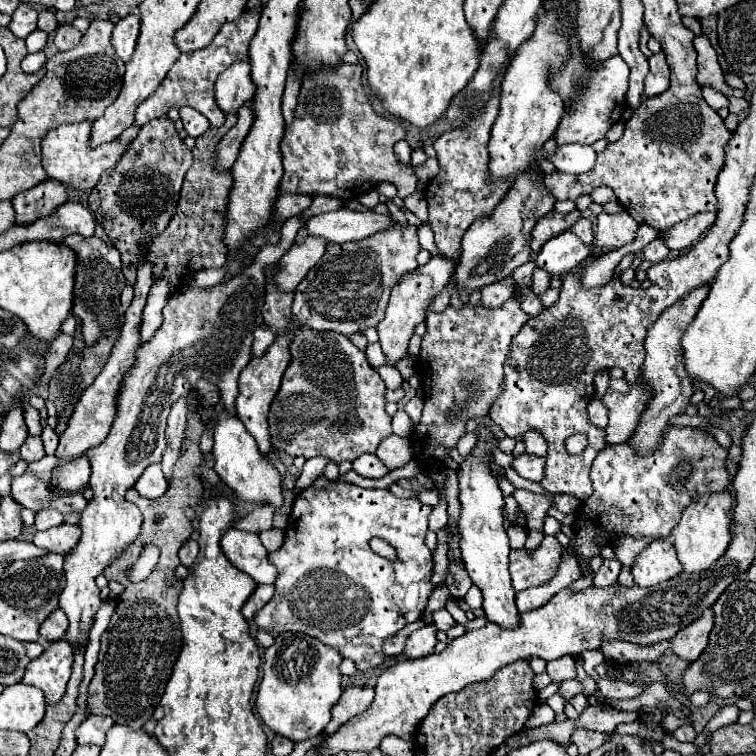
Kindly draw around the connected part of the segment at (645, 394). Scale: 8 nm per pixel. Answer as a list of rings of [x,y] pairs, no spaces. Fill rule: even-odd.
[[[638,379],[638,383],[630,389],[628,395],[622,395],[618,391],[606,391],[604,393],[604,403],[608,407],[608,427],[606,427],[606,441],[610,445],[618,445],[618,443],[626,443],[632,433],[634,427],[638,425],[638,413],[644,411],[648,399],[650,399],[650,391],[648,387]]]

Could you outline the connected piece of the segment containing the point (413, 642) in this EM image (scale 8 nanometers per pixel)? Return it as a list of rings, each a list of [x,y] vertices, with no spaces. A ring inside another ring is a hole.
[[[424,625],[422,629],[414,631],[404,647],[404,657],[406,659],[424,659],[430,653],[434,653],[434,645],[438,643],[436,639],[436,627],[434,625]]]

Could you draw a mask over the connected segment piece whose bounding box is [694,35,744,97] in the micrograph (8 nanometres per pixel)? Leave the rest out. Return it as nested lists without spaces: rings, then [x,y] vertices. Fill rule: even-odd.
[[[700,35],[694,39],[694,49],[698,51],[698,75],[696,81],[700,87],[712,87],[718,93],[726,95],[726,97],[744,97],[744,91],[740,89],[732,89],[726,85],[722,69],[718,65],[718,57],[716,51],[712,49],[710,41],[706,35]]]

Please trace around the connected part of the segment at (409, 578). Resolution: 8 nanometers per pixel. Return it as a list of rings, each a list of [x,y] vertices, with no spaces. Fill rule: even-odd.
[[[324,475],[318,477],[308,489],[296,495],[284,545],[268,557],[278,569],[278,579],[274,583],[276,593],[274,599],[258,611],[254,623],[276,633],[306,633],[334,647],[342,657],[352,659],[360,671],[378,667],[384,659],[384,639],[396,635],[406,623],[422,617],[432,593],[432,553],[424,543],[428,515],[430,507],[422,505],[416,497],[398,499],[388,489],[362,489],[344,481],[328,481]],[[372,537],[388,541],[396,551],[396,559],[392,561],[376,555],[368,545]]]

